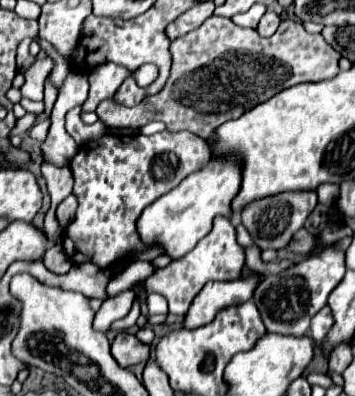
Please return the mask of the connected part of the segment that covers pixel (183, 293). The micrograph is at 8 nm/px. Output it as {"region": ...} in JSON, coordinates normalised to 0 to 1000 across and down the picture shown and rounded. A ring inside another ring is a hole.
{"region":[[[608,548],[597,583],[518,649],[479,659],[468,674],[439,679],[423,699],[400,710],[400,730],[411,730],[411,745],[423,740],[451,740],[468,750],[479,790],[518,795],[552,750],[552,740],[575,725],[580,710],[654,710],[682,694],[693,649],[687,629],[665,609],[665,578],[648,563],[642,548]]]}

